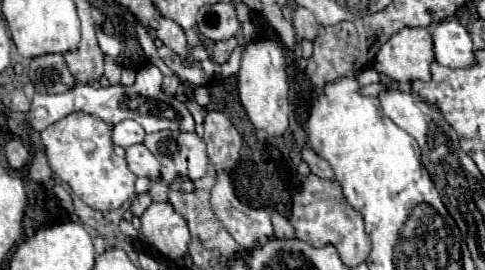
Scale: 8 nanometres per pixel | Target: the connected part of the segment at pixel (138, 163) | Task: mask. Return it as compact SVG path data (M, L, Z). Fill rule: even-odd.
M133 144L125 154L127 166L135 176L145 176L153 182L161 182L161 164L159 160L145 148L145 144Z

